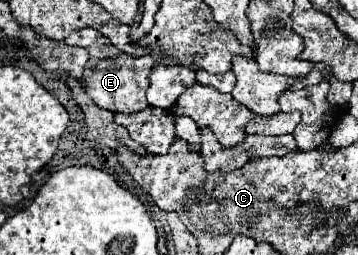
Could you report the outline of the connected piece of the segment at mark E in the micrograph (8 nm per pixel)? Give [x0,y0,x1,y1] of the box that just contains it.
[66,28,158,112]

